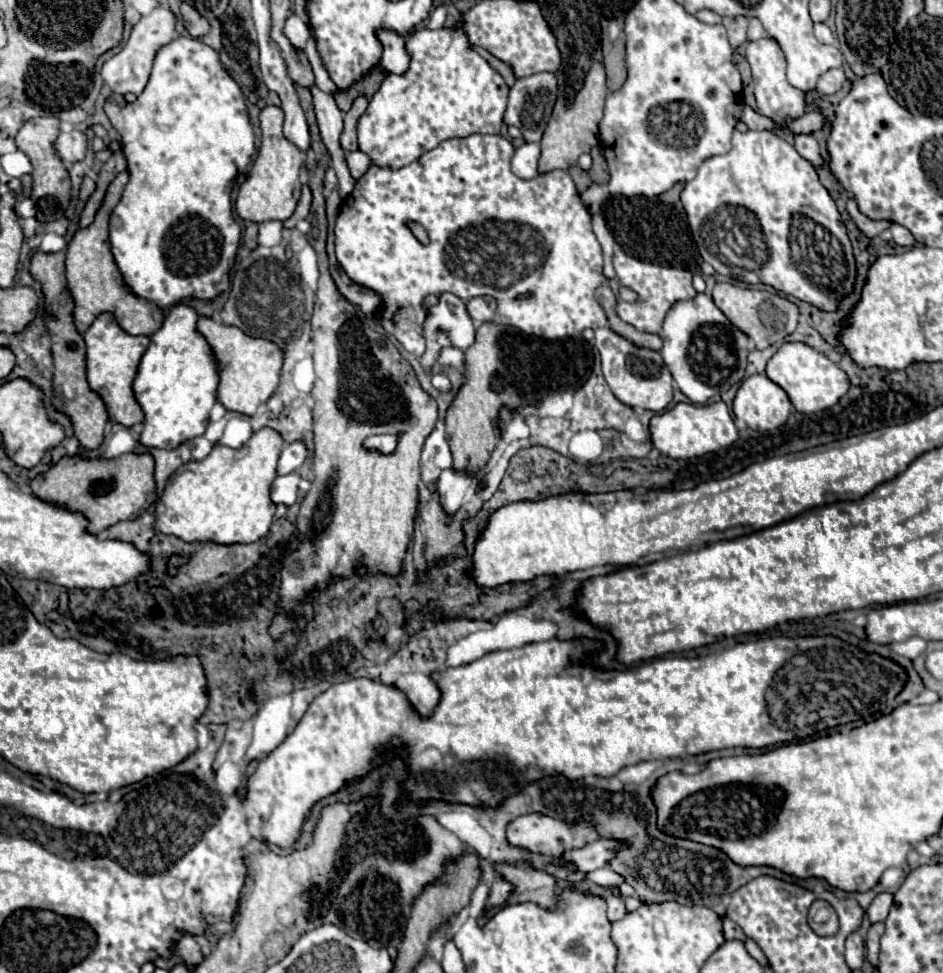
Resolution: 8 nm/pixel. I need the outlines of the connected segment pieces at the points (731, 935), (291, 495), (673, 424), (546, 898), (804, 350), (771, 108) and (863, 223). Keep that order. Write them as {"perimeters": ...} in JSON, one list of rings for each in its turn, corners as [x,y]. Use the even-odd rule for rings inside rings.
{"perimeters":[[[[725,919],[723,921],[723,935],[727,941],[733,941],[733,939],[739,939],[739,941],[745,941],[745,933],[741,931],[741,927],[737,923],[733,923],[731,919]]],[[[289,473],[283,477],[277,477],[275,483],[271,485],[271,501],[275,505],[287,505],[291,507],[297,501],[297,483],[299,483],[297,473]]],[[[717,401],[713,405],[701,405],[701,407],[691,405],[691,403],[677,403],[673,409],[655,415],[651,419],[649,429],[653,435],[655,449],[673,459],[699,457],[703,453],[711,453],[721,447],[729,447],[739,437],[733,417],[729,415],[729,409],[723,401]]],[[[499,865],[499,875],[513,881],[517,885],[517,893],[509,899],[509,903],[535,903],[541,909],[555,909],[557,907],[557,881],[545,871],[535,869],[517,869],[511,865]]],[[[783,343],[767,363],[767,377],[783,387],[793,407],[805,415],[829,409],[829,405],[837,405],[851,385],[849,375],[837,363],[805,343]]],[[[765,37],[759,41],[751,41],[745,47],[745,57],[751,65],[753,71],[753,83],[755,83],[755,97],[757,97],[757,107],[759,113],[773,119],[773,121],[781,121],[785,117],[801,117],[805,113],[805,93],[795,89],[787,77],[785,77],[785,57],[781,53],[781,47]]],[[[849,199],[849,203],[847,203],[847,213],[849,213],[849,217],[855,221],[855,225],[859,227],[859,231],[861,231],[865,237],[869,237],[869,239],[877,237],[881,231],[885,231],[885,229],[891,225],[889,221],[871,221],[871,219],[867,219],[865,215],[861,215],[853,199]]]]}

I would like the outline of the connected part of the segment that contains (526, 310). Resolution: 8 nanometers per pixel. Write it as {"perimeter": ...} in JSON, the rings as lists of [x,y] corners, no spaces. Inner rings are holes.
{"perimeter":[[[469,135],[467,139],[449,139],[449,141],[443,141],[439,147],[423,153],[411,165],[401,167],[397,171],[371,165],[367,169],[367,173],[357,181],[353,193],[343,203],[343,209],[341,209],[341,213],[337,217],[337,223],[335,223],[335,251],[337,251],[337,261],[341,263],[341,267],[345,269],[347,277],[355,285],[361,285],[365,289],[371,289],[373,293],[377,293],[381,297],[383,307],[381,307],[381,315],[377,317],[377,323],[389,335],[393,335],[399,341],[399,345],[407,353],[411,353],[415,359],[419,359],[423,355],[423,349],[425,349],[423,325],[427,321],[427,309],[425,309],[423,301],[425,301],[427,295],[453,293],[453,295],[461,297],[463,301],[469,301],[473,297],[487,295],[485,289],[489,289],[489,295],[499,301],[499,317],[497,317],[497,323],[507,323],[507,325],[513,325],[513,327],[521,329],[523,333],[545,337],[545,339],[579,337],[583,333],[583,329],[587,329],[587,327],[589,329],[607,327],[607,317],[605,317],[603,309],[599,307],[599,303],[595,301],[595,295],[593,295],[595,289],[603,281],[603,277],[601,277],[603,253],[601,253],[599,241],[595,239],[595,233],[591,231],[591,213],[583,205],[583,201],[581,201],[581,197],[579,197],[577,189],[575,189],[573,179],[565,171],[553,171],[553,173],[547,173],[545,177],[537,177],[537,179],[525,181],[525,179],[521,179],[521,177],[517,177],[517,175],[511,173],[511,169],[509,169],[511,155],[513,155],[513,145],[511,145],[509,139],[503,139],[501,135]],[[409,221],[419,221],[419,225],[425,227],[425,231],[429,235],[429,243],[427,245],[419,243],[419,239],[409,229]],[[527,291],[531,291],[533,297],[529,301],[517,301],[517,295],[527,293]]]}

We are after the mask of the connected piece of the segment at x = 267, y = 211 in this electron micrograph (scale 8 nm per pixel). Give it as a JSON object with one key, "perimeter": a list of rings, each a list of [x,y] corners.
{"perimeter":[[[273,105],[263,107],[259,121],[261,121],[261,147],[247,179],[239,187],[235,209],[241,219],[255,221],[255,223],[269,221],[269,219],[285,221],[293,215],[301,195],[299,169],[301,169],[303,153],[295,145],[289,145],[289,141],[285,141],[281,133],[281,127],[283,127],[281,107],[273,107]]]}

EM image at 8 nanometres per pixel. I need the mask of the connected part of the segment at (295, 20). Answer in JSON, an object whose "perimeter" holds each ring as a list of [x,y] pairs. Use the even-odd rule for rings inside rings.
{"perimeter":[[[295,13],[289,15],[289,19],[283,27],[283,35],[291,41],[291,45],[297,51],[305,51],[305,45],[307,45],[307,39],[309,39],[309,27]]]}

